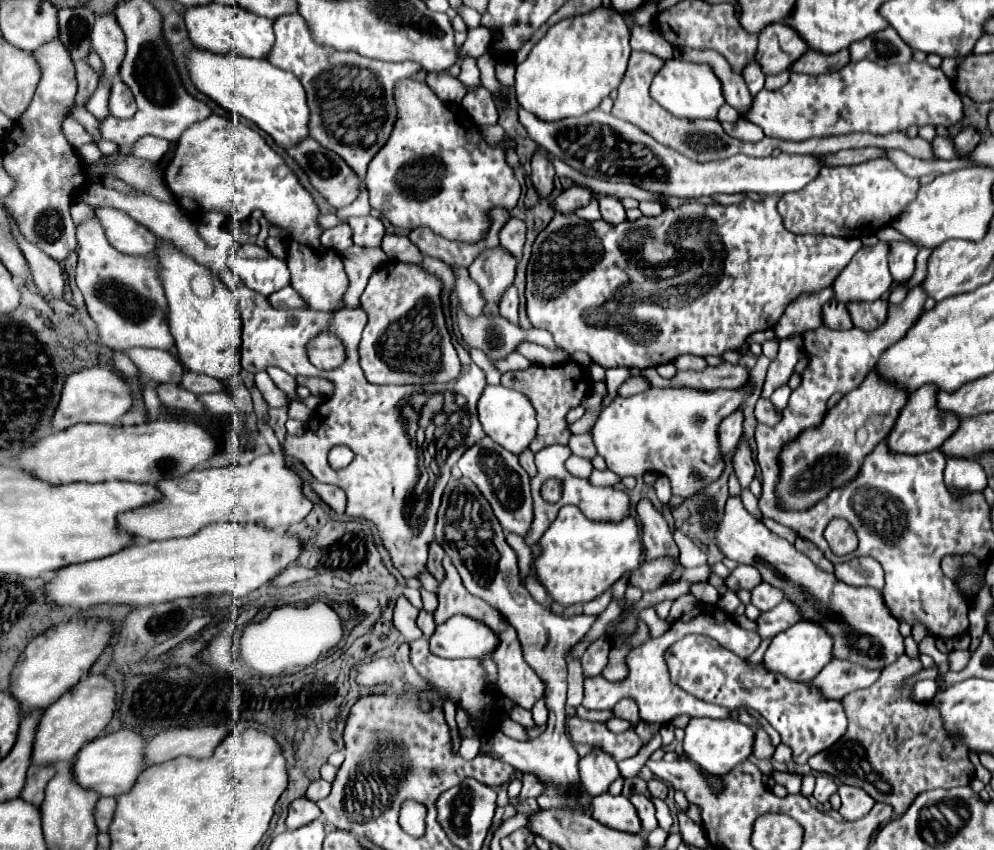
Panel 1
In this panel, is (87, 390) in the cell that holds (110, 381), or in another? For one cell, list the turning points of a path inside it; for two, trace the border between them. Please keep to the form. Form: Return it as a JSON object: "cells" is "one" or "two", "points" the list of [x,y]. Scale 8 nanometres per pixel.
{"cells":"one","points":[[95,382]]}

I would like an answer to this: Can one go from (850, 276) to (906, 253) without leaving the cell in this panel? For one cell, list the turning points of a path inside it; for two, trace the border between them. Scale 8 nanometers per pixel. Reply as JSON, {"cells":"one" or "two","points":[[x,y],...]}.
{"cells":"two","points":[[889,243],[891,253],[888,256],[888,262],[890,272],[893,276],[893,281]]}

